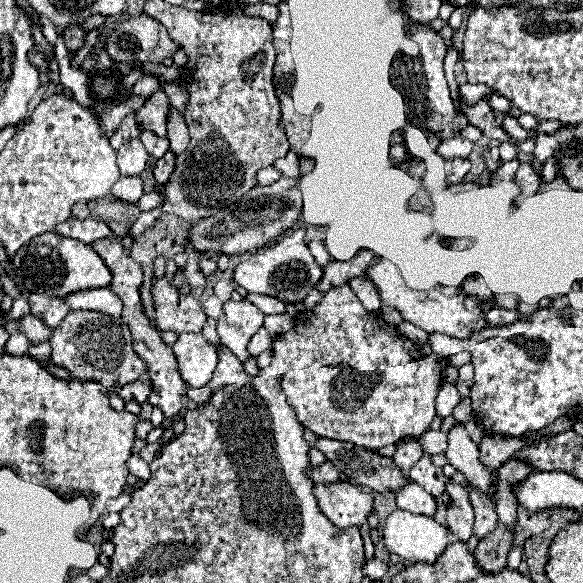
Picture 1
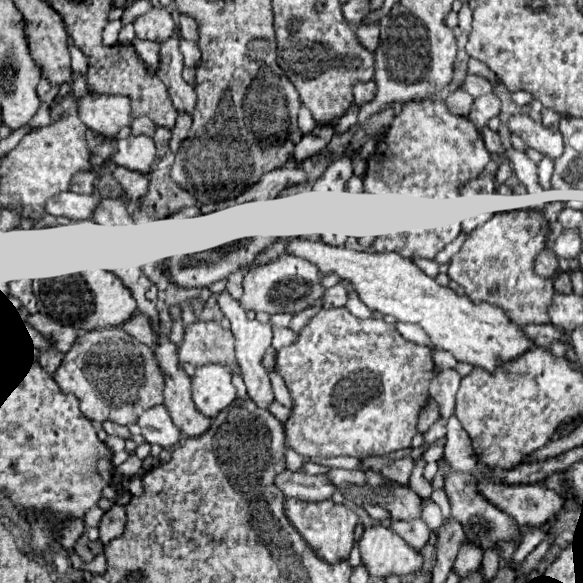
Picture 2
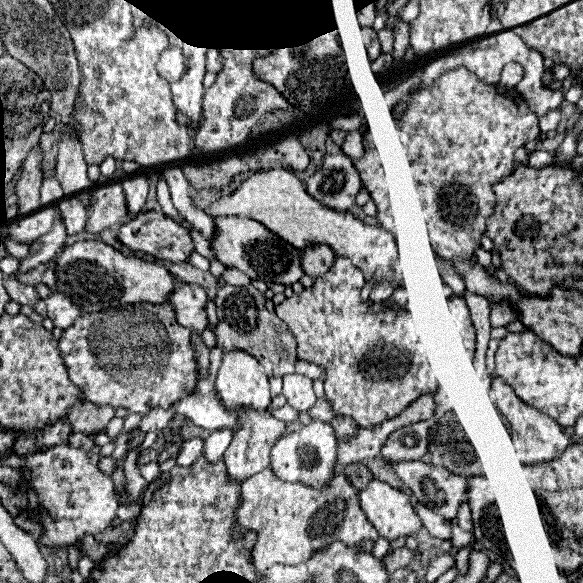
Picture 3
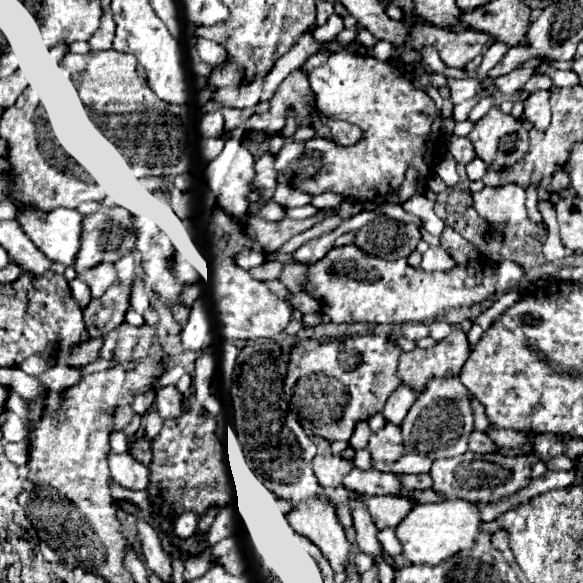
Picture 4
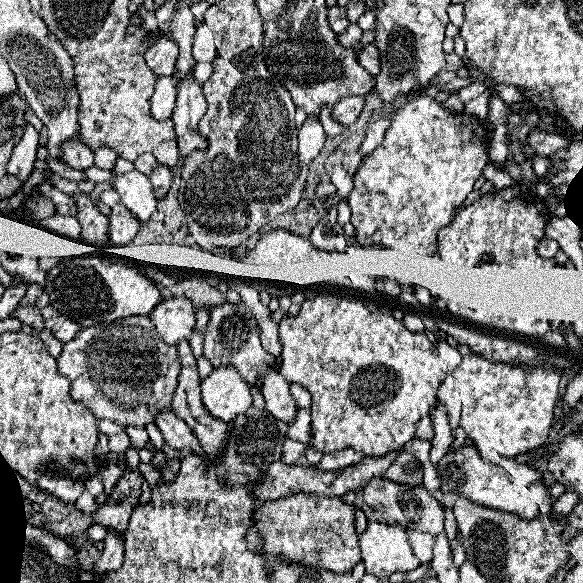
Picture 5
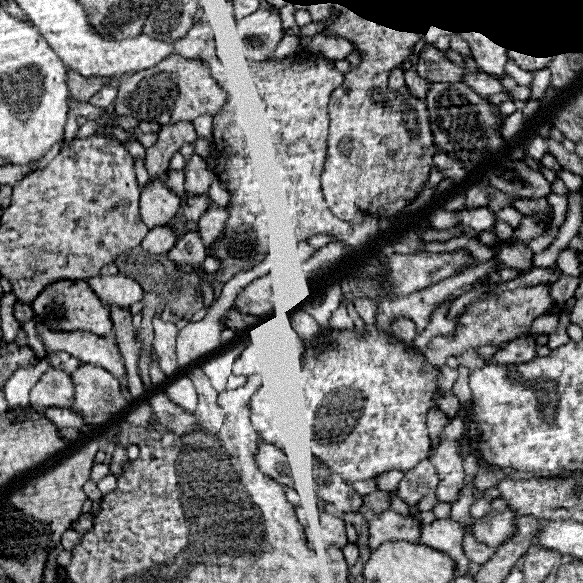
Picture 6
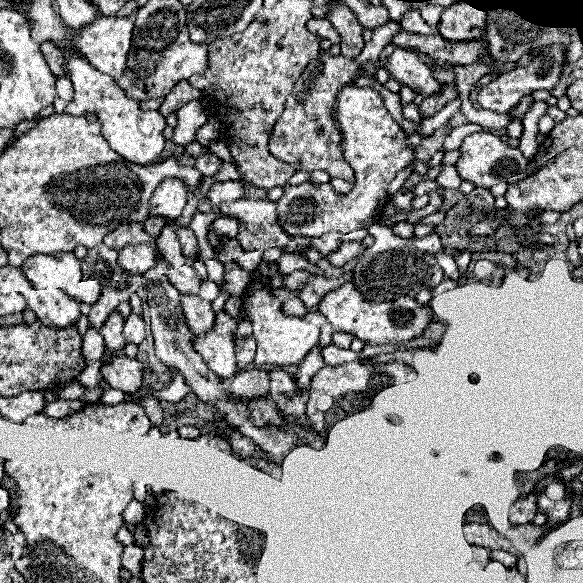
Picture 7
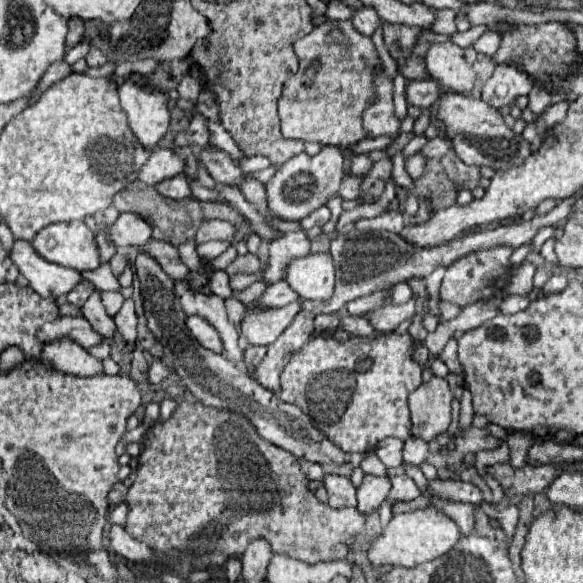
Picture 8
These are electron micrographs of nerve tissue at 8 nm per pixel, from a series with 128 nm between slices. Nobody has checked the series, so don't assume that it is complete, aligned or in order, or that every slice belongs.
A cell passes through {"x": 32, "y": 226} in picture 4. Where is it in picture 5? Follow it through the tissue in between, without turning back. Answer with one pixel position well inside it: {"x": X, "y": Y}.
{"x": 87, "y": 288}

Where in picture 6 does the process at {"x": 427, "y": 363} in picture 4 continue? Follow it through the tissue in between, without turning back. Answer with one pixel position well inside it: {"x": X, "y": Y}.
{"x": 449, "y": 464}

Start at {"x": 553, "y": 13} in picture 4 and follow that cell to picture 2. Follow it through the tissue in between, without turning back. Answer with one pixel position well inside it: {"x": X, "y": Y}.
{"x": 476, "y": 86}

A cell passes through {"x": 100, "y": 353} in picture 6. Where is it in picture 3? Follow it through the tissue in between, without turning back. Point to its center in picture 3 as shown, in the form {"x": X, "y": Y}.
{"x": 189, "y": 300}

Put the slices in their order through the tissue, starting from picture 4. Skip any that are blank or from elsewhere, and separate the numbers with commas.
4, 7, 8, 6, 1, 2, 5, 3

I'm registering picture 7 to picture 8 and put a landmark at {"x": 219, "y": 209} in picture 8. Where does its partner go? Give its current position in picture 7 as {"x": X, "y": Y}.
{"x": 214, "y": 242}

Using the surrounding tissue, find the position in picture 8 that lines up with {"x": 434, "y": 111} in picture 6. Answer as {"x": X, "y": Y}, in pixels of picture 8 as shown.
{"x": 384, "y": 58}

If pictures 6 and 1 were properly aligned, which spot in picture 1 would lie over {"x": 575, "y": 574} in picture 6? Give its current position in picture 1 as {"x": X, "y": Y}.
{"x": 576, "y": 526}

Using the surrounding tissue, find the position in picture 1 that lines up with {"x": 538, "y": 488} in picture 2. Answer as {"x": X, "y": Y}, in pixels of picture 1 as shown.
{"x": 549, "y": 473}

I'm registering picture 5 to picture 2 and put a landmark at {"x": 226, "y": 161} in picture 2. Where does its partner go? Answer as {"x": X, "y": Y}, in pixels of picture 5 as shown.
{"x": 229, "y": 197}

